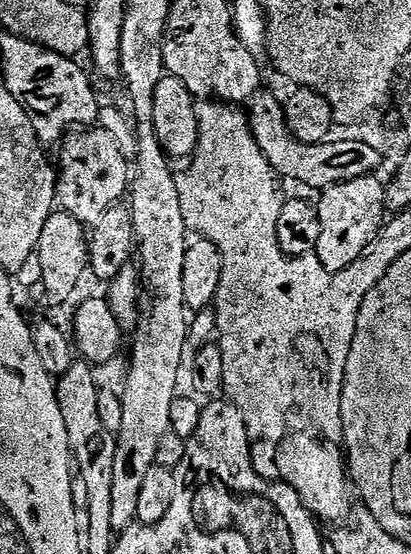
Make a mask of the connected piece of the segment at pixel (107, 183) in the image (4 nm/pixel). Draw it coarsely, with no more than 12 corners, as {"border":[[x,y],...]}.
{"border":[[77,132],[59,146],[59,208],[97,221],[129,192],[117,138]]}

